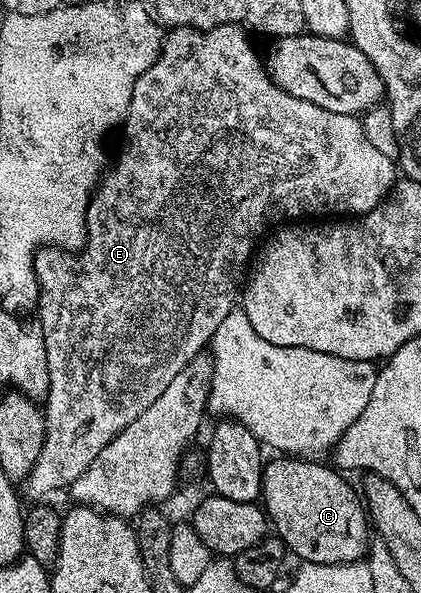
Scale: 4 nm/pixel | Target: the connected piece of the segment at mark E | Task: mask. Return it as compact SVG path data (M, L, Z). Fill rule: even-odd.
M233 24L215 26L209 30L200 30L196 26L173 26L163 35L160 54L154 64L150 64L150 68L146 68L146 72L138 76L134 84L128 115L122 120L124 143L120 146L120 155L113 166L111 163L105 169L100 185L92 192L86 216L88 237L85 238L84 245L78 253L57 250L55 246L46 246L36 251L32 267L36 273L38 303L40 302L38 325L44 333L46 364L50 368L50 388L42 406L46 436L34 468L22 483L25 499L44 500L47 499L44 498L47 494L52 494L55 490L67 491L71 488L74 480L78 480L78 476L82 476L82 472L86 472L86 468L94 464L98 452L102 452L102 448L106 448L106 444L110 444L114 436L134 424L134 420L138 420L138 416L142 416L142 412L146 412L146 408L150 408L150 404L154 404L154 400L158 400L158 396L166 392L170 380L174 380L174 376L178 376L178 372L182 372L182 368L186 368L186 364L211 343L214 332L218 332L218 324L226 320L231 310L237 309L238 295L241 293L246 271L253 261L254 251L270 228L289 220L312 220L317 216L369 214L388 197L397 181L397 163L382 156L382 152L378 152L378 148L374 148L370 140L366 140L364 123L357 115L326 112L326 108L318 108L318 104L298 100L298 96L290 96L290 92L278 88L278 84L274 84L268 75L261 51L259 54L244 34L247 34L245 27Z

